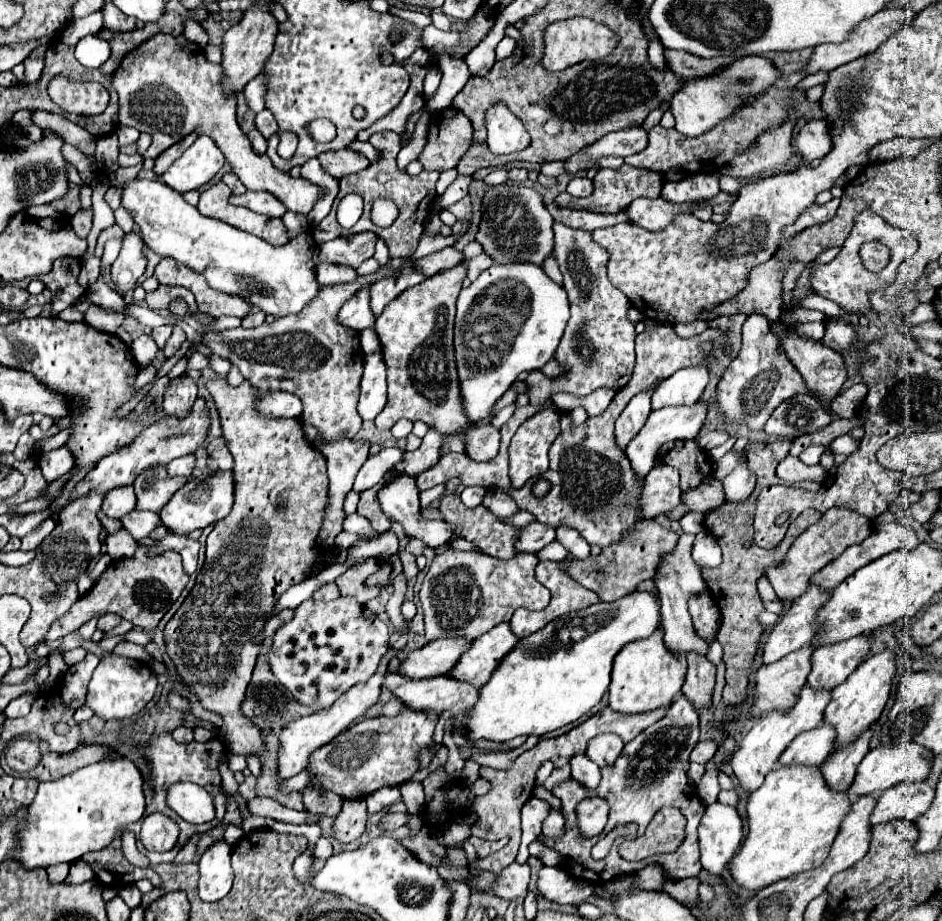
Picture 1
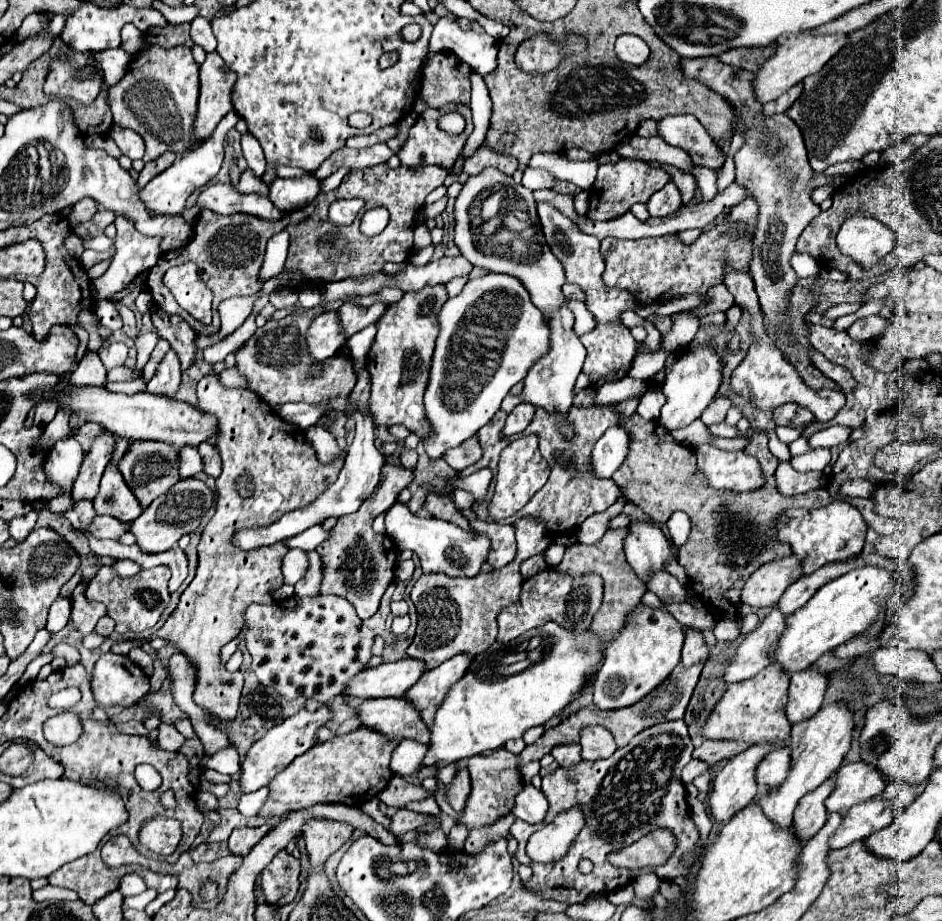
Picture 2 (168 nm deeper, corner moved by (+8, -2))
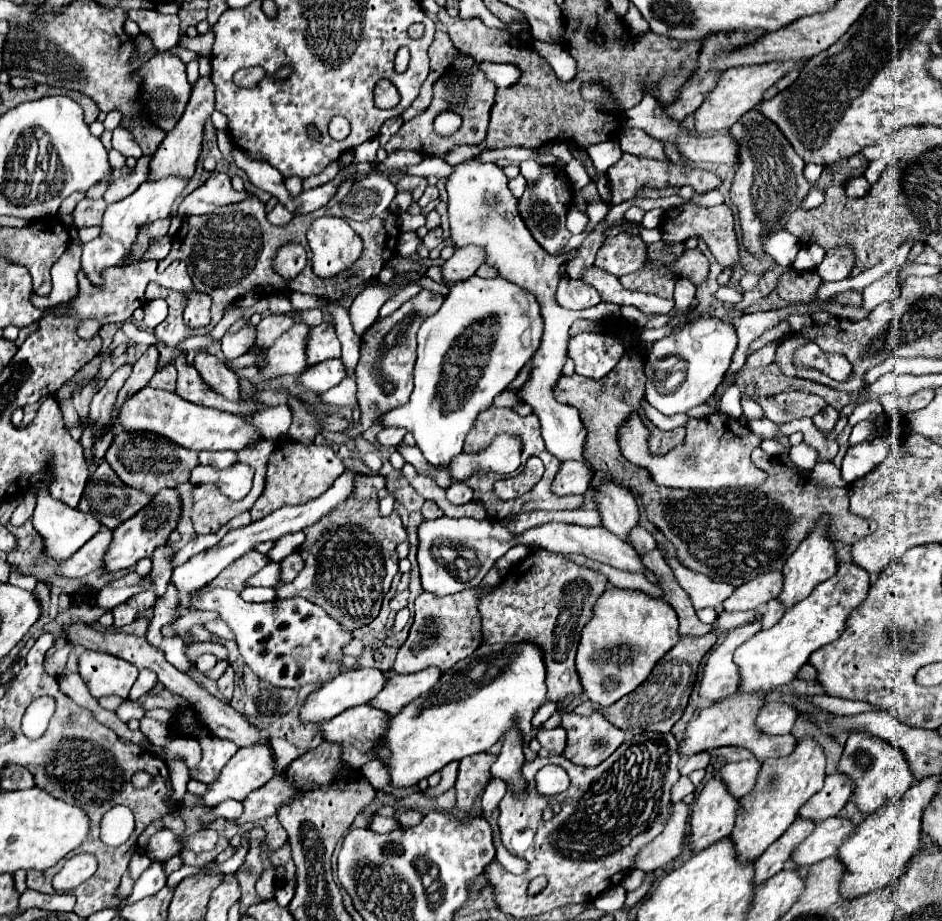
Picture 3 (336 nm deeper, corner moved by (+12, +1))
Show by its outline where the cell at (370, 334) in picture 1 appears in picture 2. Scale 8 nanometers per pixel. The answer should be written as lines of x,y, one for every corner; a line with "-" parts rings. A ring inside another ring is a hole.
374,323
372,326
360,330
358,334
352,334
350,340
346,342
348,348
350,348
350,354
354,356
354,360
358,360
358,362
364,362
364,360
366,360
366,354
370,352
372,340
374,340
374,336
376,336
376,324
377,323

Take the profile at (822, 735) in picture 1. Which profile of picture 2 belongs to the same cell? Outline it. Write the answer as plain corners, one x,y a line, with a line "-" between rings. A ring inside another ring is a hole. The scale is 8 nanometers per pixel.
790,746
770,752
770,756
766,756
766,760
762,760
762,764
758,766
758,784
762,788
782,784
782,780
786,780
790,774
790,764
792,764

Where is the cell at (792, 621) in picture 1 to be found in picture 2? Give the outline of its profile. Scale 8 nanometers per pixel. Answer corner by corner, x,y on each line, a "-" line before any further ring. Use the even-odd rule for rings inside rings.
774,606
772,612
758,624
736,648
730,666
724,672
726,682
740,682
756,676
762,668
776,662
774,650
782,632
786,630
786,616

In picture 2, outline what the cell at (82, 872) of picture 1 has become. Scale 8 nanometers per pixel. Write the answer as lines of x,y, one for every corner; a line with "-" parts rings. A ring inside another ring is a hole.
44,886
40,890
34,890
32,892
36,900
76,900
78,894
72,892
72,890
66,890
62,886

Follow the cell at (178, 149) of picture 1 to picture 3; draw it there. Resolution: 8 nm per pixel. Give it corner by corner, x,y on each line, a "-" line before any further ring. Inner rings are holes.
140,157
138,163
136,163
136,167
126,177
112,179
108,191
104,193
104,201
106,203
116,203
116,201
122,201
124,197
132,195
146,181
148,161
150,161
150,157

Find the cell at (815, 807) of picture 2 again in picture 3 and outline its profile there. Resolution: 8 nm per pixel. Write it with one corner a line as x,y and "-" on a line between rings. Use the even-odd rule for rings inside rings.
794,821
794,825
790,825
790,829
754,863
754,885
762,885
778,871
782,871
790,859
790,849
794,849
802,837
808,837
814,827
816,825
810,825
810,821

